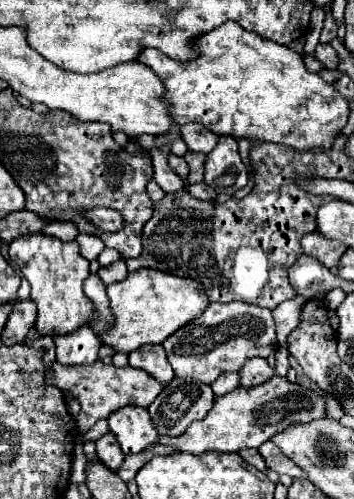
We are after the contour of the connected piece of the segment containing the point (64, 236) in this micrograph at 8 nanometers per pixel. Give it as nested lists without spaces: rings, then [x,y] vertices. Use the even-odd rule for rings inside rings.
[[[53,221],[41,230],[42,233],[60,238],[62,241],[71,241],[79,234],[77,225],[72,222]]]

